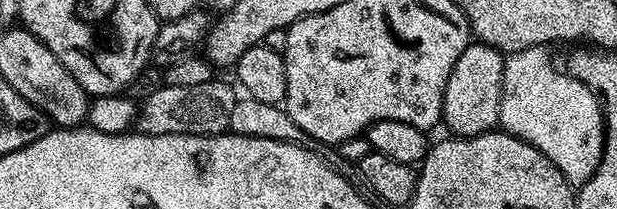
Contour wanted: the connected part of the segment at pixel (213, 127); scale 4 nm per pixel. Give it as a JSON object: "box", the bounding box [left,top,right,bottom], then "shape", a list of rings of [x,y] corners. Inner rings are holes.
{"box":[137,80,237,134],"shape":[[[212,80],[210,82],[206,82],[205,84],[197,84],[193,88],[177,88],[176,86],[169,86],[166,84],[160,85],[160,90],[155,90],[151,95],[148,96],[147,100],[142,102],[141,109],[137,114],[137,126],[140,131],[144,134],[222,134],[229,127],[229,116],[233,113],[233,104],[237,100],[237,90],[234,85],[226,86],[223,82],[218,82],[218,80]]]}

